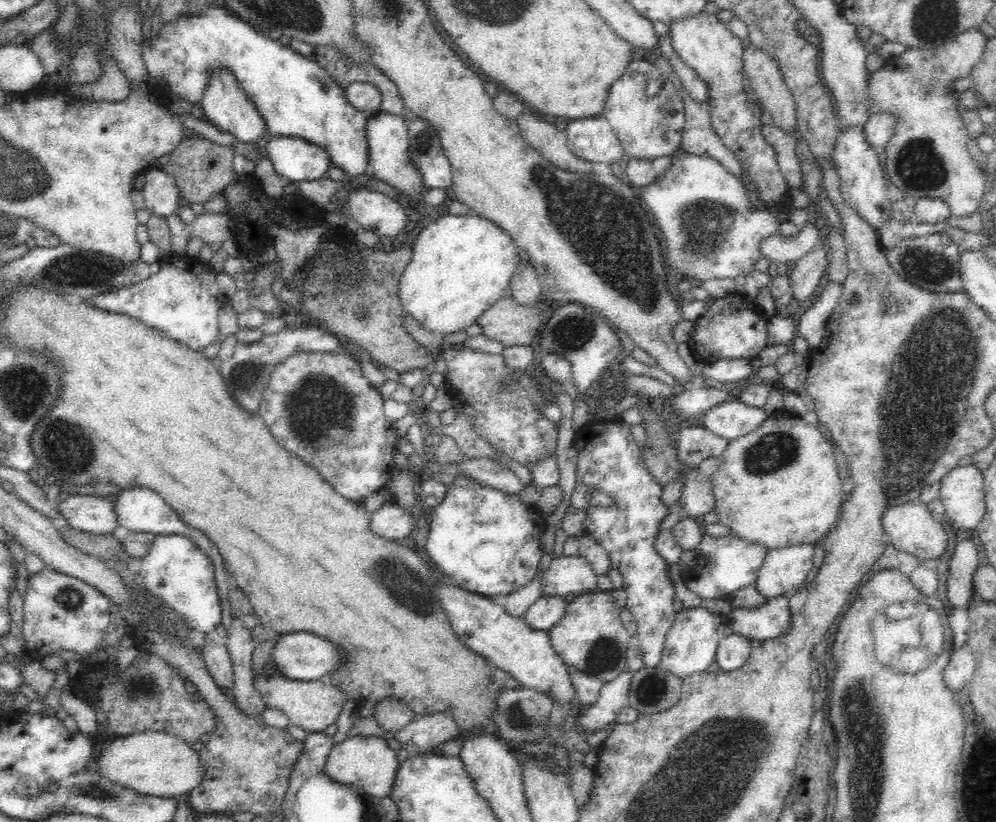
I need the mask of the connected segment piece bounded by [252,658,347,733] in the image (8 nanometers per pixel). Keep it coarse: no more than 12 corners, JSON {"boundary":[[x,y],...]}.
{"boundary":[[271,660],[252,668],[267,708],[306,733],[337,722],[347,694],[331,676],[289,679]]}

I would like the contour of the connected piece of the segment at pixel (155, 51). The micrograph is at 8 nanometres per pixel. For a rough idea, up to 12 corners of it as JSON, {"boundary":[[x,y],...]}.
{"boundary":[[224,8],[140,38],[146,82],[201,104],[231,72],[270,135],[370,170],[369,113]]}

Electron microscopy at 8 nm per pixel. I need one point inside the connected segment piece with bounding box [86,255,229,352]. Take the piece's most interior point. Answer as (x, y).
(182, 299)

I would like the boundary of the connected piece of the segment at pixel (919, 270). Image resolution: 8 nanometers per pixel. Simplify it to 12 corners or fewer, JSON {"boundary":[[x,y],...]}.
{"boundary":[[947,233],[898,241],[888,265],[921,290],[961,292]]}

